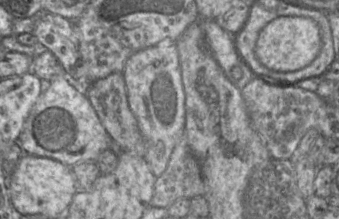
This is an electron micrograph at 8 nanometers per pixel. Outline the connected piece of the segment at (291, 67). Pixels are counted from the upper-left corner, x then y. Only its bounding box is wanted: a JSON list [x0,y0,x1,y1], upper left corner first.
[255,16,321,72]

